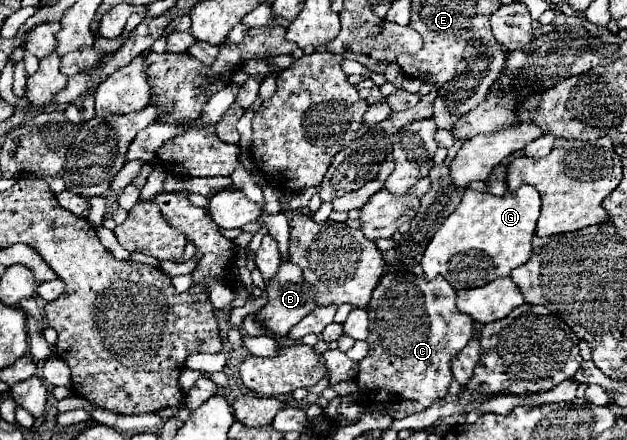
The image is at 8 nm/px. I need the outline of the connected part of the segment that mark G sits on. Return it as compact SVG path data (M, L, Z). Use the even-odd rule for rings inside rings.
M522 186L504 196L466 190L458 208L440 224L428 242L422 268L426 280L444 276L452 288L478 288L494 278L508 276L516 266L524 264L532 254L532 236L540 214L540 194L534 186Z

